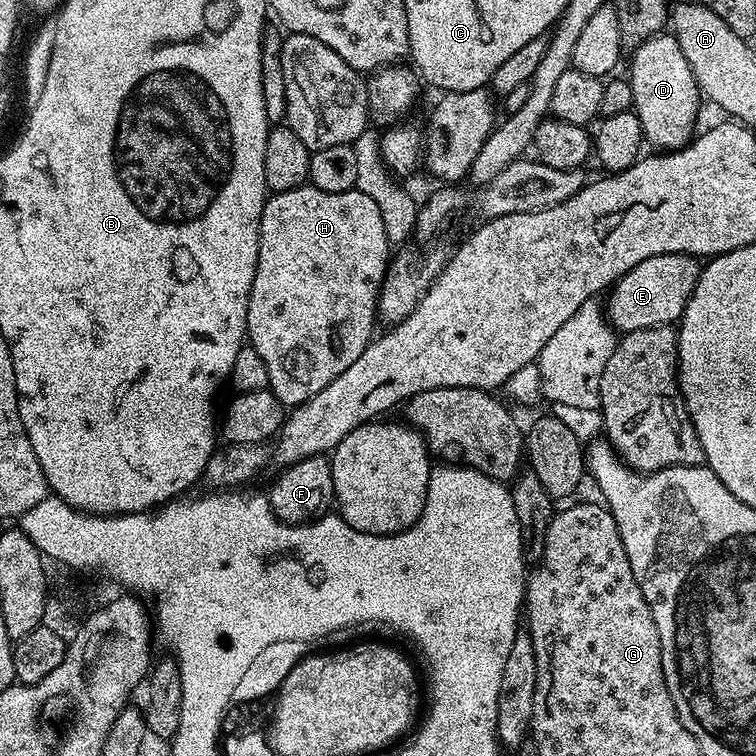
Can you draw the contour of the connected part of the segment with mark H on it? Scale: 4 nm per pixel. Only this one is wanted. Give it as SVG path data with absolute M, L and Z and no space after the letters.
M311 186L286 190L285 192L273 192L264 201L262 218L260 219L260 245L258 246L258 266L254 270L254 282L250 290L248 299L248 331L246 333L247 343L262 357L262 362L266 362L266 371L270 373L268 388L280 399L285 406L295 406L304 404L322 386L334 382L346 366L352 365L358 354L366 350L366 346L373 339L374 331L372 327L378 324L378 313L376 310L376 299L380 297L380 287L384 281L384 276L388 272L390 263L390 243L387 240L385 227L382 224L377 203L373 198L368 197L360 191L347 192L327 192L318 190Z

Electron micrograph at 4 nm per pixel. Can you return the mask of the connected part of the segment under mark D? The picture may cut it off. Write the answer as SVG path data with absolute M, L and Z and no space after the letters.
M661 34L639 44L631 56L632 69L626 73L626 79L632 87L632 108L642 122L645 141L656 150L683 148L697 131L696 115L702 97L682 46L678 46L675 35Z

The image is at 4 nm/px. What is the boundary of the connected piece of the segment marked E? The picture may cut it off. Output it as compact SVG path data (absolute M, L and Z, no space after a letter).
M658 254L654 258L646 258L646 262L638 262L621 280L617 280L607 293L606 316L617 333L623 334L634 330L657 328L663 324L672 326L686 310L686 302L691 298L694 286L700 277L701 261L686 254Z

